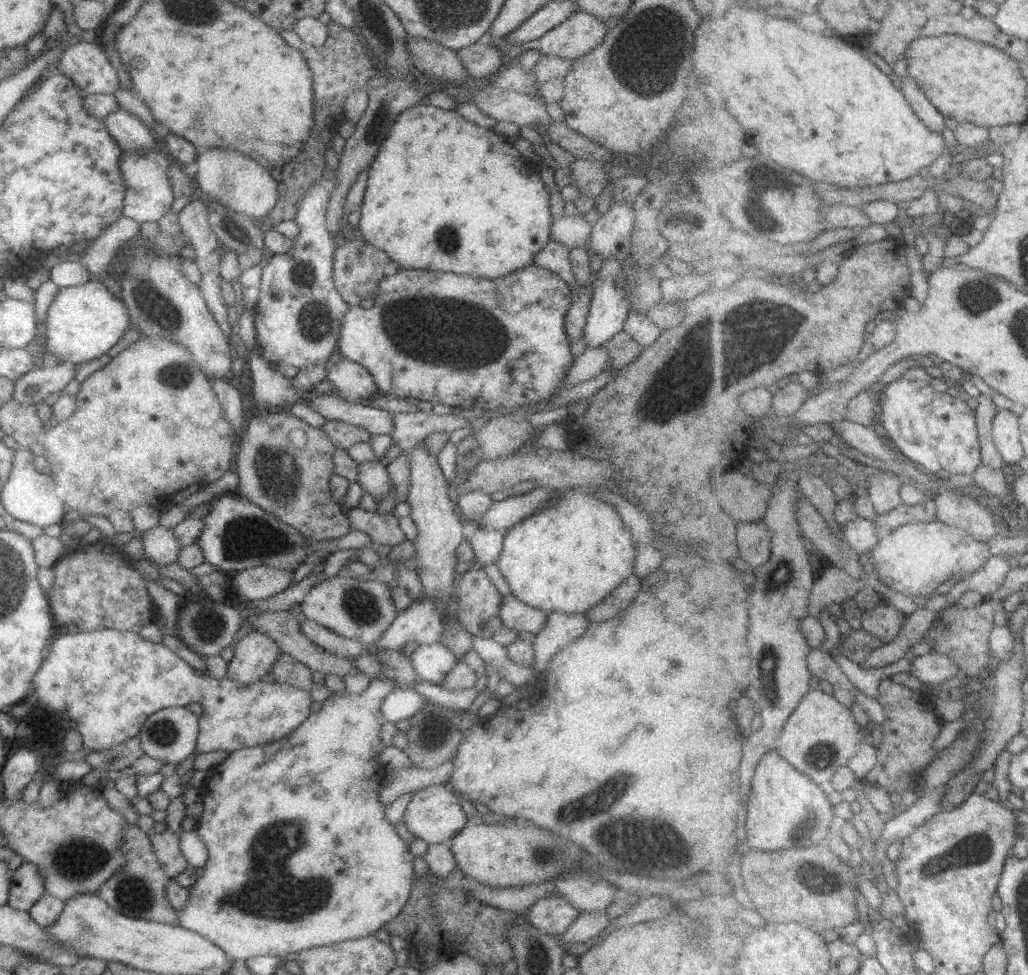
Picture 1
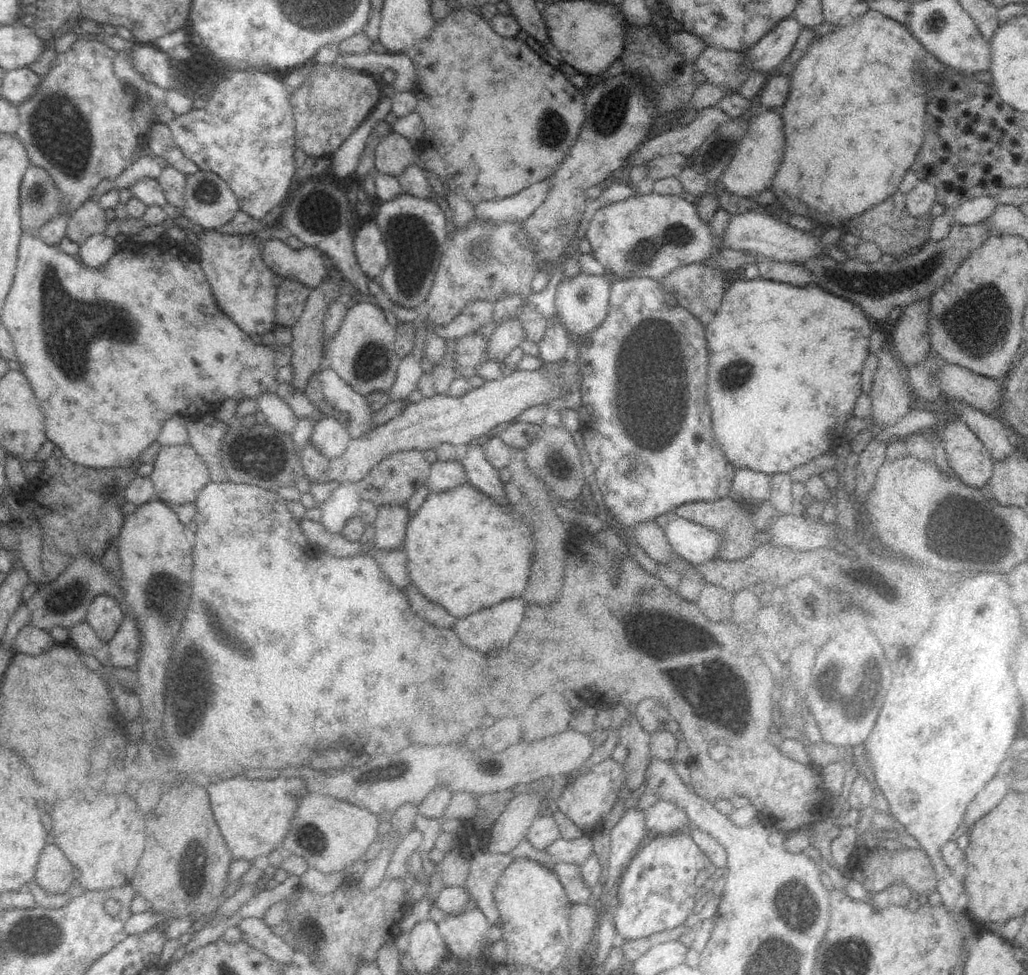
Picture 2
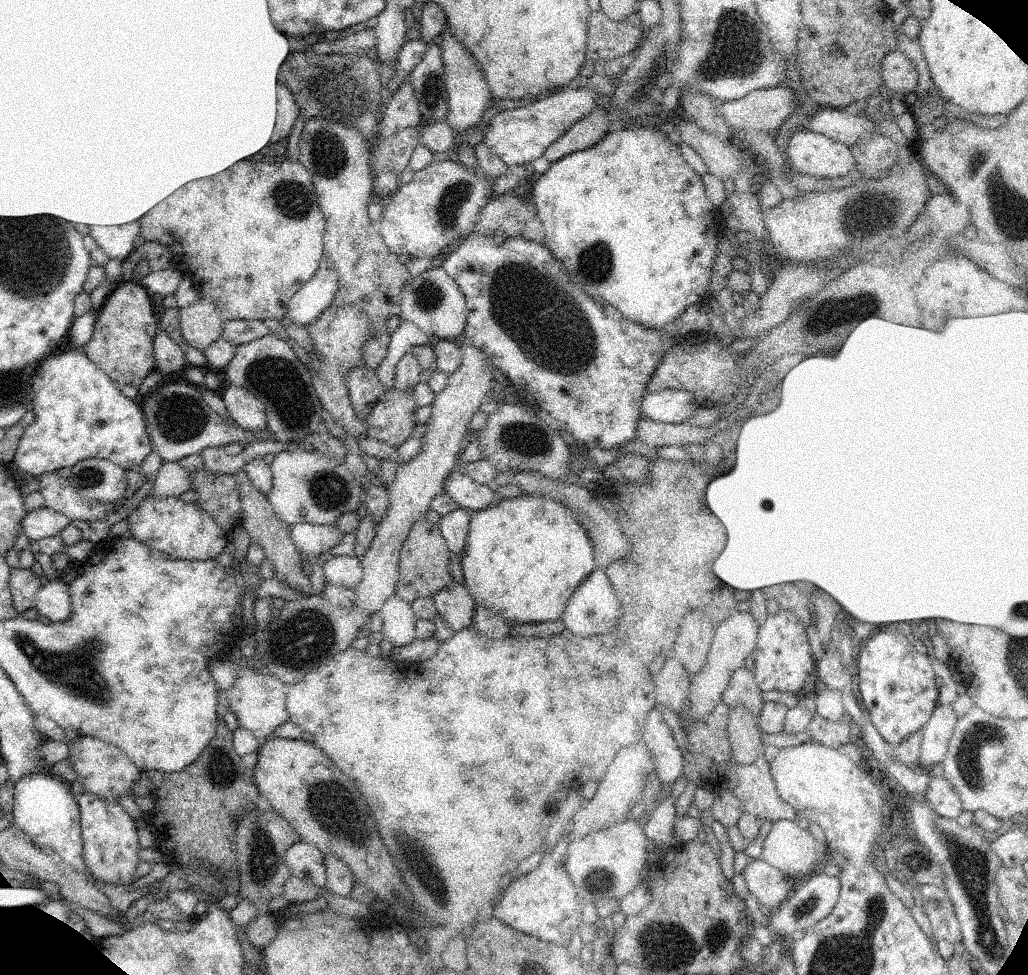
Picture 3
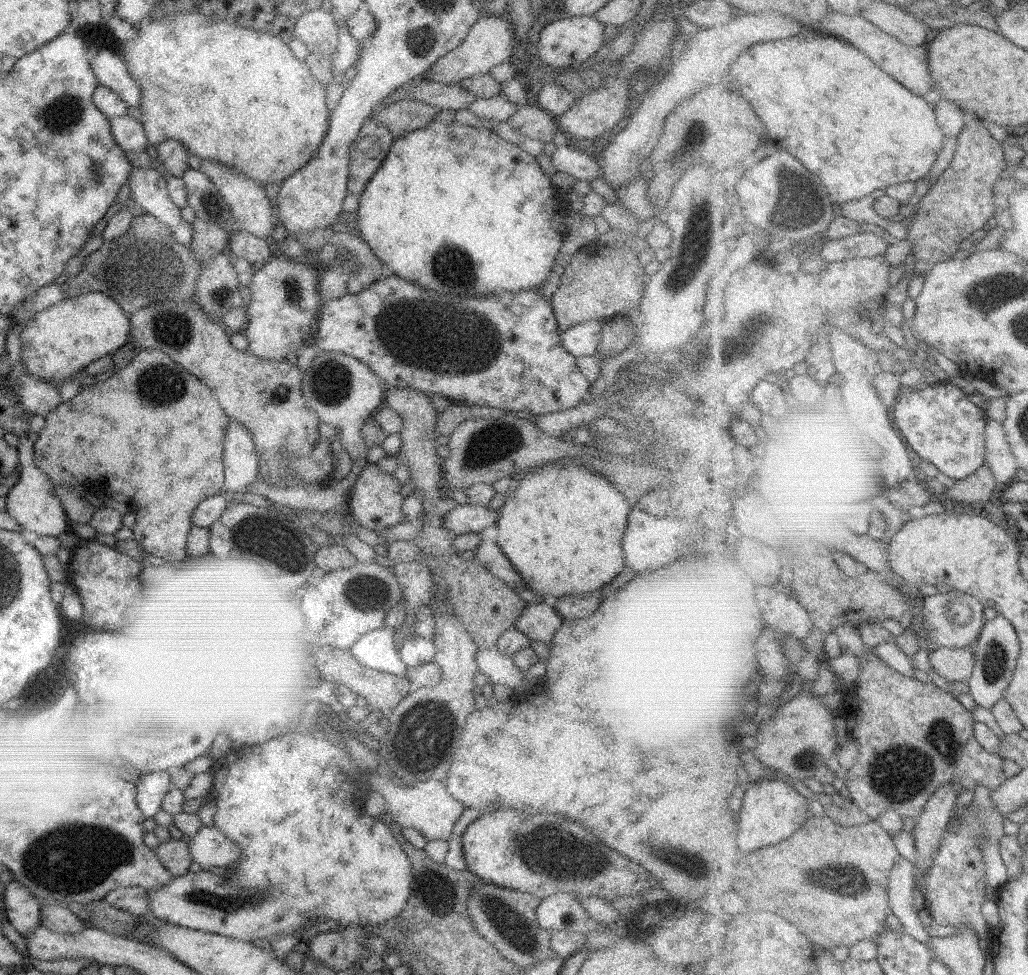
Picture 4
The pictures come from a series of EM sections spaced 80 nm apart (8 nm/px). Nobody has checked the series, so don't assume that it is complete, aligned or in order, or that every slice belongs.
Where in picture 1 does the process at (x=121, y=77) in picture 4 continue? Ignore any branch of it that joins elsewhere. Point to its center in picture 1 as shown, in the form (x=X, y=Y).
(x=87, y=64)

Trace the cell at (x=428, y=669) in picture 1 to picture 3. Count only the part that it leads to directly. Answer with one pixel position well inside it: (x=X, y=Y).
(x=345, y=572)

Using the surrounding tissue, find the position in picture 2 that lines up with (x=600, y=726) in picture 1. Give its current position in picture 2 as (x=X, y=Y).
(x=298, y=620)

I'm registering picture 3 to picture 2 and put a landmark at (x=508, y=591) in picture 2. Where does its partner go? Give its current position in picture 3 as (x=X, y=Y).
(x=580, y=567)

